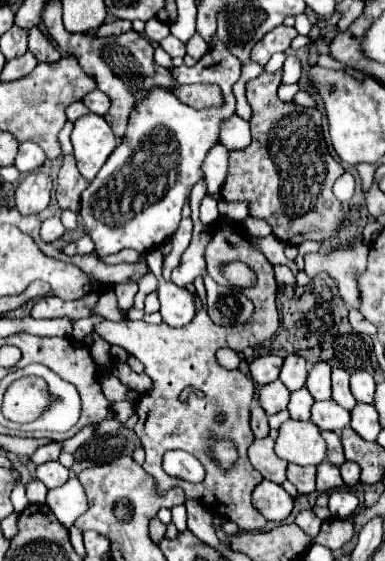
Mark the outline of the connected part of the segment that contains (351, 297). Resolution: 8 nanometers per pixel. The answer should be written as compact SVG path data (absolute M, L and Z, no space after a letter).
M361 241L357 245L339 247L327 255L307 253L305 255L305 273L314 277L331 277L339 287L339 295L343 301L359 309L361 307L361 291L357 283L357 275L367 269L367 251L369 247Z

